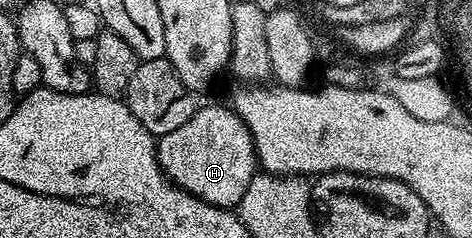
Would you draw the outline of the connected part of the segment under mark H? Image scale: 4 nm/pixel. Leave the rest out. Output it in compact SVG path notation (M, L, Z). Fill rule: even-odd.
M200 105L196 109L193 116L189 116L189 120L185 120L185 124L181 124L181 128L173 128L173 132L158 135L155 143L155 155L159 161L159 166L163 170L164 176L175 186L180 186L185 192L189 192L193 196L197 196L201 200L205 200L211 206L222 206L224 208L238 207L241 196L245 196L245 188L249 188L249 184L257 177L257 159L255 156L255 142L251 138L249 128L243 123L243 118L237 116L234 109L230 105L224 106L203 106Z

